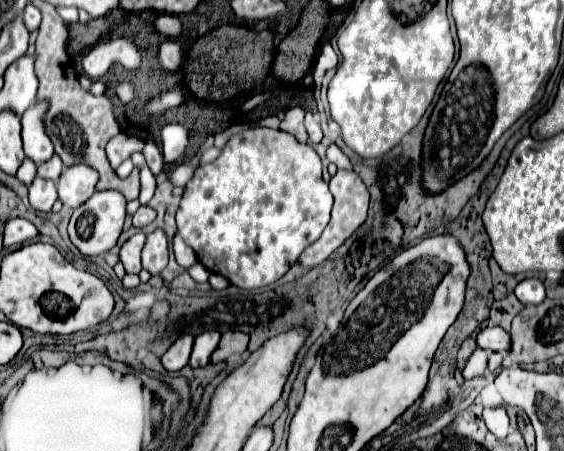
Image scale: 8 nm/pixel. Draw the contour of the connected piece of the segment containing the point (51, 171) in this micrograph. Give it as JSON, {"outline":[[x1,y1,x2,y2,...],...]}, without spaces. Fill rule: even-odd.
{"outline":[[54,154,50,160,46,160,46,164,38,164,38,176,40,178,50,178,50,180,58,180,60,172,62,172,64,164,62,160]]}

